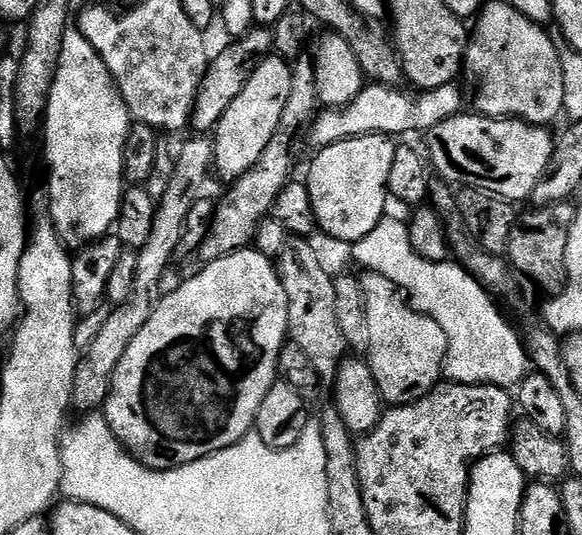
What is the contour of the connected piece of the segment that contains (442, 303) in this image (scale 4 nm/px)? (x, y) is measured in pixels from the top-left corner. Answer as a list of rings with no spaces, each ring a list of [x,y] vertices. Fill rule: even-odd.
[[[392,215],[385,216],[384,220],[370,231],[360,241],[351,246],[352,257],[362,269],[373,273],[381,273],[390,279],[393,285],[400,290],[414,311],[432,317],[446,331],[448,340],[448,358],[444,360],[443,376],[449,382],[457,385],[499,385],[501,387],[515,387],[529,372],[530,362],[528,354],[524,351],[524,342],[519,332],[512,330],[512,325],[500,314],[495,305],[493,294],[489,293],[483,285],[479,285],[455,260],[427,261],[414,251],[410,243],[407,224],[403,220],[395,221]]]

